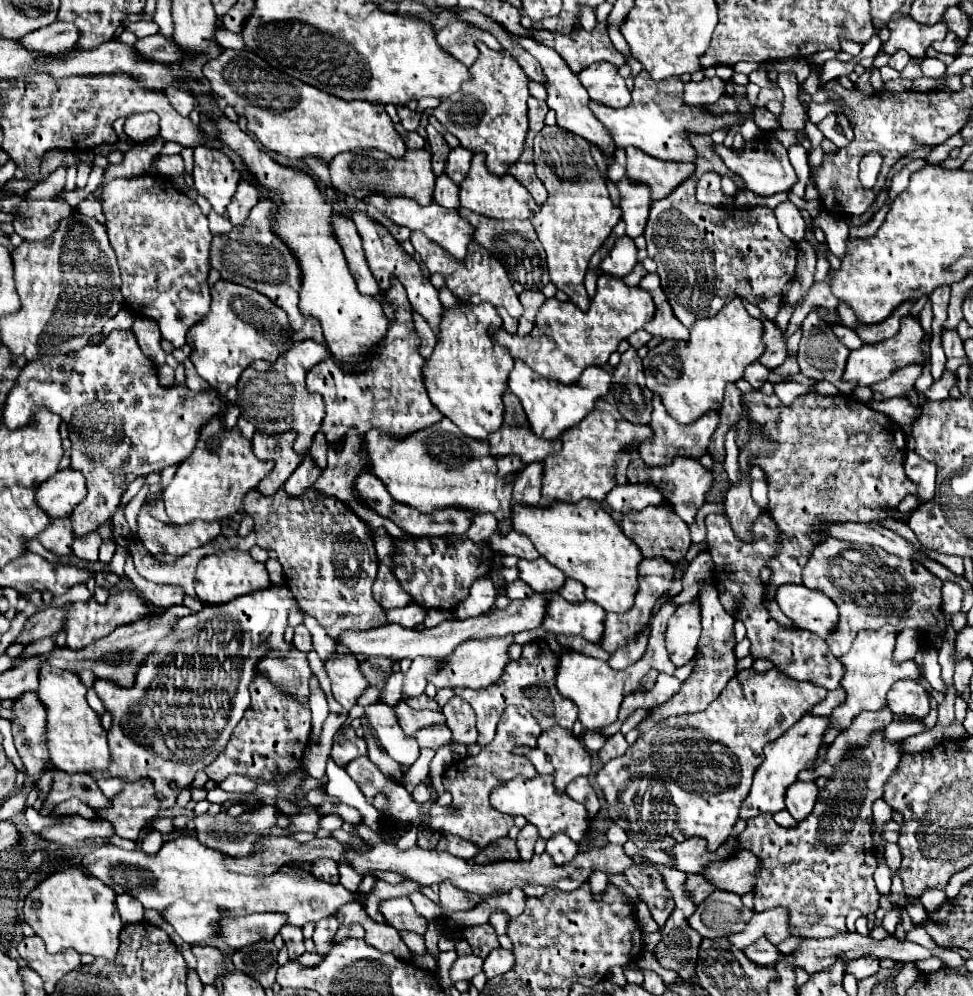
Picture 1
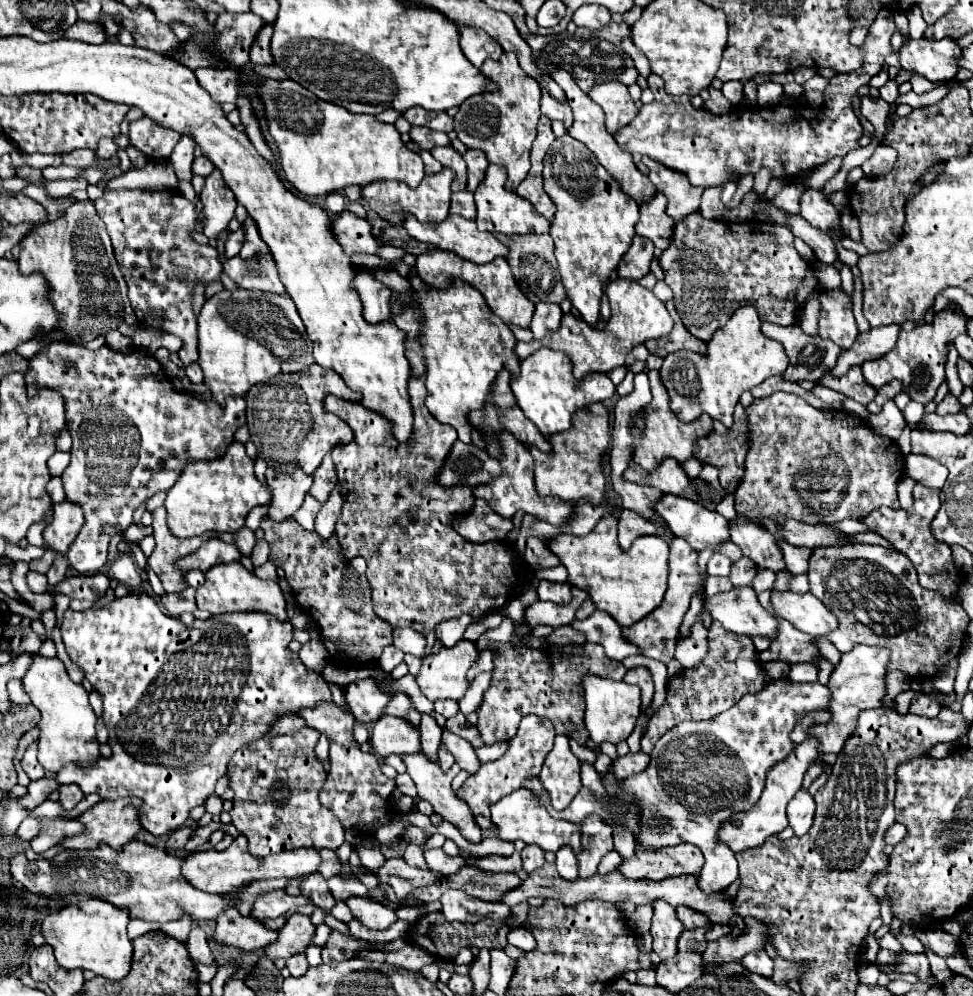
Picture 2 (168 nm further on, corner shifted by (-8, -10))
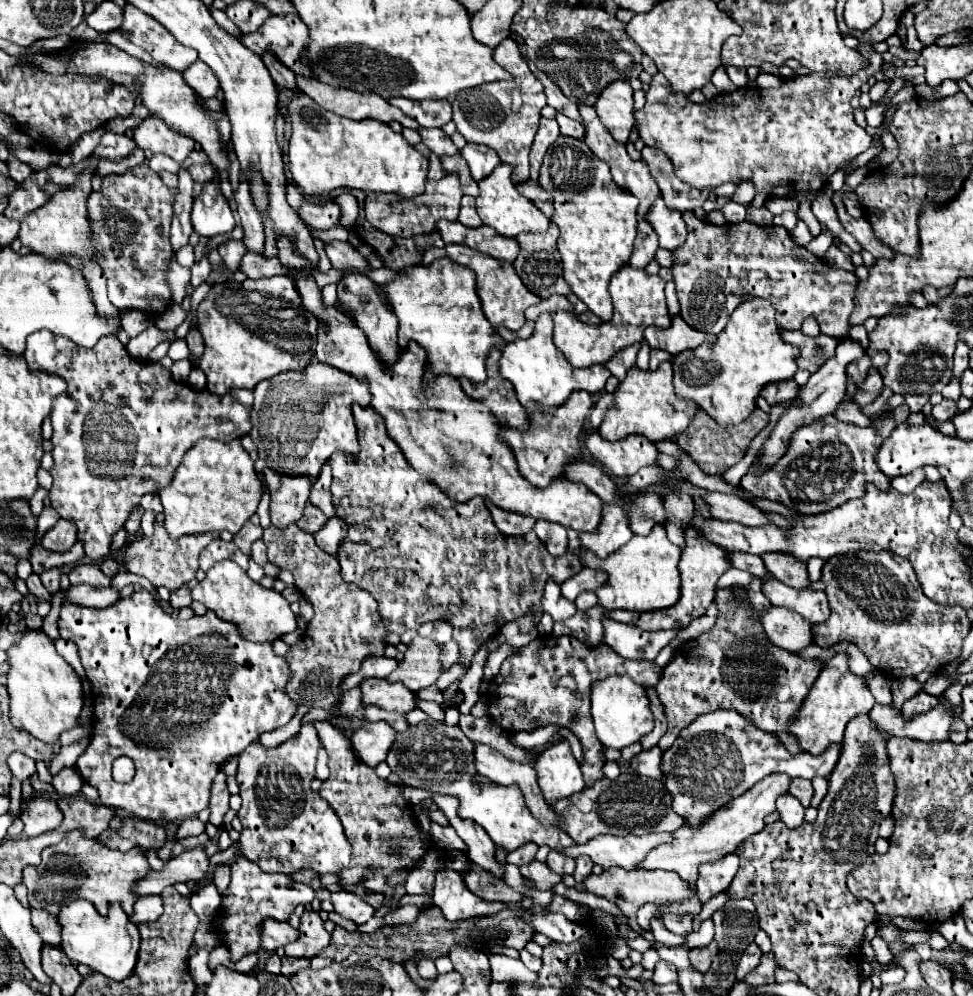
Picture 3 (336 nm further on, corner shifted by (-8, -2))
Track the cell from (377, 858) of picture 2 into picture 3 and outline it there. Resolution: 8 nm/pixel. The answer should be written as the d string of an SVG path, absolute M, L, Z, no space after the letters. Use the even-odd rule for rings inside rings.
M307 723L295 737L273 751L259 743L251 743L247 751L239 755L237 783L243 799L237 813L243 823L239 853L267 873L291 875L301 869L337 873L349 865L351 847L341 821L319 793L311 789L319 747L317 729Z

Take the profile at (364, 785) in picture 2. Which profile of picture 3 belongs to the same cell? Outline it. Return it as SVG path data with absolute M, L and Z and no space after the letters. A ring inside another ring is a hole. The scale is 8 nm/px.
M327 721L315 723L321 743L329 753L329 769L331 775L327 781L323 781L319 795L333 807L337 817L341 819L345 837L351 843L351 863L345 867L345 871L339 871L339 883L345 885L363 885L367 891L379 891L387 895L387 899L395 897L399 901L405 895L403 885L389 887L387 877L393 871L409 871L415 867L415 861L423 857L429 849L427 833L421 831L419 825L415 825L411 805L403 799L403 793L389 785L385 779L379 779L375 775L375 769L359 763L355 757L355 751L351 743L345 739L343 731L333 727ZM373 869L373 871L365 871Z

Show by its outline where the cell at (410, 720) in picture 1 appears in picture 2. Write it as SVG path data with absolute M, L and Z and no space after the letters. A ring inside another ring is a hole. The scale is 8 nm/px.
M383 715L371 731L373 753L387 757L391 753L417 753L421 741L421 729L409 725L407 719Z

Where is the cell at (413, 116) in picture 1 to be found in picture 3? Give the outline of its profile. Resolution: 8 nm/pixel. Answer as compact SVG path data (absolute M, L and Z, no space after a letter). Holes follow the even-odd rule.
M421 129L421 139L423 143L437 155L437 157L445 157L445 155L457 155L459 149L453 145L453 141L441 131L441 129Z

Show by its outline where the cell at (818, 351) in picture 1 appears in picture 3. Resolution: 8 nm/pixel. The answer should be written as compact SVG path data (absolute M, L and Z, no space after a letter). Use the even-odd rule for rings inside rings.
M863 355L861 359L849 363L849 367L847 367L847 375L849 375L855 383L861 383L861 381L865 379L867 371L869 371L873 365L875 365L875 361L873 361L869 355Z

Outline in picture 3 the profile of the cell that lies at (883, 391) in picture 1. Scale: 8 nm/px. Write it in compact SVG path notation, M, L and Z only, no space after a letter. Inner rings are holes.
M871 369L867 373L865 381L861 385L857 385L857 389L855 389L855 395L853 395L855 403L861 405L861 407L867 405L867 403L871 403L879 395L881 387L883 387L883 377L877 373L877 369Z

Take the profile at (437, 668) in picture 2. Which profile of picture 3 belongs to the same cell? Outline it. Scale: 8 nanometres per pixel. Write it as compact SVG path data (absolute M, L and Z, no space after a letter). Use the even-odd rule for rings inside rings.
M417 635L407 645L407 651L403 653L403 659L399 661L397 669L385 679L389 683L401 681L411 691L421 691L431 687L437 681L439 673L439 647L433 641Z

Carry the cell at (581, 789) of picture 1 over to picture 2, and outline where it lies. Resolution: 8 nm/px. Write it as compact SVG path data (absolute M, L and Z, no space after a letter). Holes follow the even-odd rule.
M587 815L583 819L581 829L583 829L583 853L577 857L579 859L579 875L589 877L589 875L597 873L597 865L603 859L603 855L613 851L613 827L605 825L605 821L599 819L599 815Z

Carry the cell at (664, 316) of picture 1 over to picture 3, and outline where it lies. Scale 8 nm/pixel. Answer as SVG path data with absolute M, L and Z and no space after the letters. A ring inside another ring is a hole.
M675 317L669 329L661 329L655 326L649 326L645 330L645 339L653 349L663 349L667 353L671 353L673 357L687 351L687 349L695 349L701 343L715 341L715 335L707 335L701 331L691 329L681 317Z

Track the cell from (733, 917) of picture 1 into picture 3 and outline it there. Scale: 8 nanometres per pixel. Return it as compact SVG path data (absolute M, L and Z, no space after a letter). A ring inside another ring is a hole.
M705 919L701 923L699 929L691 931L687 937L685 937L685 943L689 949L697 949L697 947L705 947L713 941L713 921L711 919Z

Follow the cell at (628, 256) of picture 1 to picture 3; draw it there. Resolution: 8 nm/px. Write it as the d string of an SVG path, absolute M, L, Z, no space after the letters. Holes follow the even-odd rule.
M639 221L637 225L637 239L635 239L635 249L631 255L629 265L643 269L649 265L649 261L655 257L655 251L659 249L657 245L657 233L653 231L653 227L649 227L647 221Z

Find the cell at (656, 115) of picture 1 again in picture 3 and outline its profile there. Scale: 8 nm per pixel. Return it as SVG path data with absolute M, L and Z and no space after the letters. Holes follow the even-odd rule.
M860 42L856 49L869 59L869 67L861 69L853 77L829 79L817 73L797 75L783 81L777 89L743 87L731 93L731 97L719 95L717 99L709 99L701 105L691 103L681 93L673 93L669 81L657 73L653 75L651 87L647 89L645 107L635 113L635 125L639 129L641 141L649 147L665 151L675 167L675 175L697 189L719 187L729 181L735 185L741 181L753 181L755 193L765 193L767 197L787 197L803 191L819 191L829 183L829 177L835 171L845 167L847 161L855 159L871 145L871 135L855 123L849 101L857 89L867 83L867 79L881 67L881 55L871 49L870 42Z

